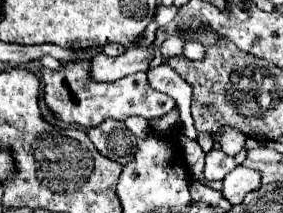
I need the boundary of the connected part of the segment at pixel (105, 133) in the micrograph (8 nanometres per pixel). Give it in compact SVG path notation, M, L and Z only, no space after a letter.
M106 120L102 126L90 128L88 136L96 150L114 162L132 162L132 154L136 154L136 136L126 128L124 122Z

